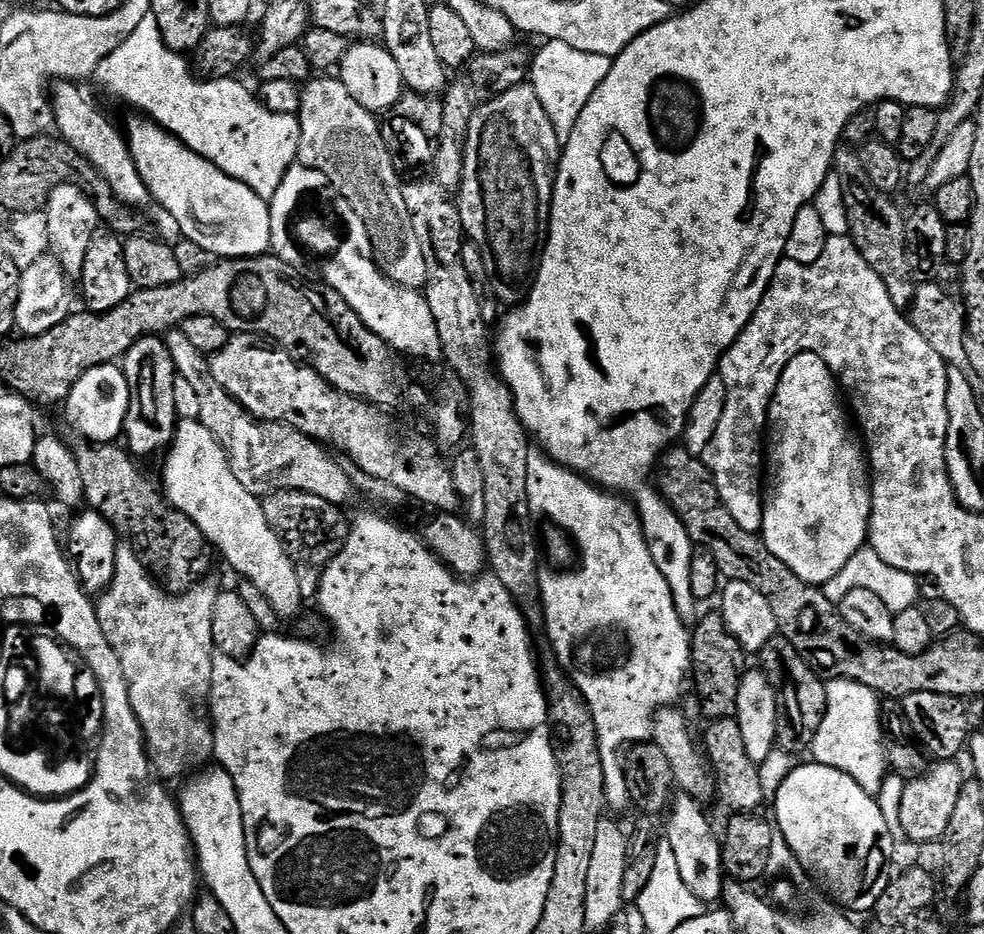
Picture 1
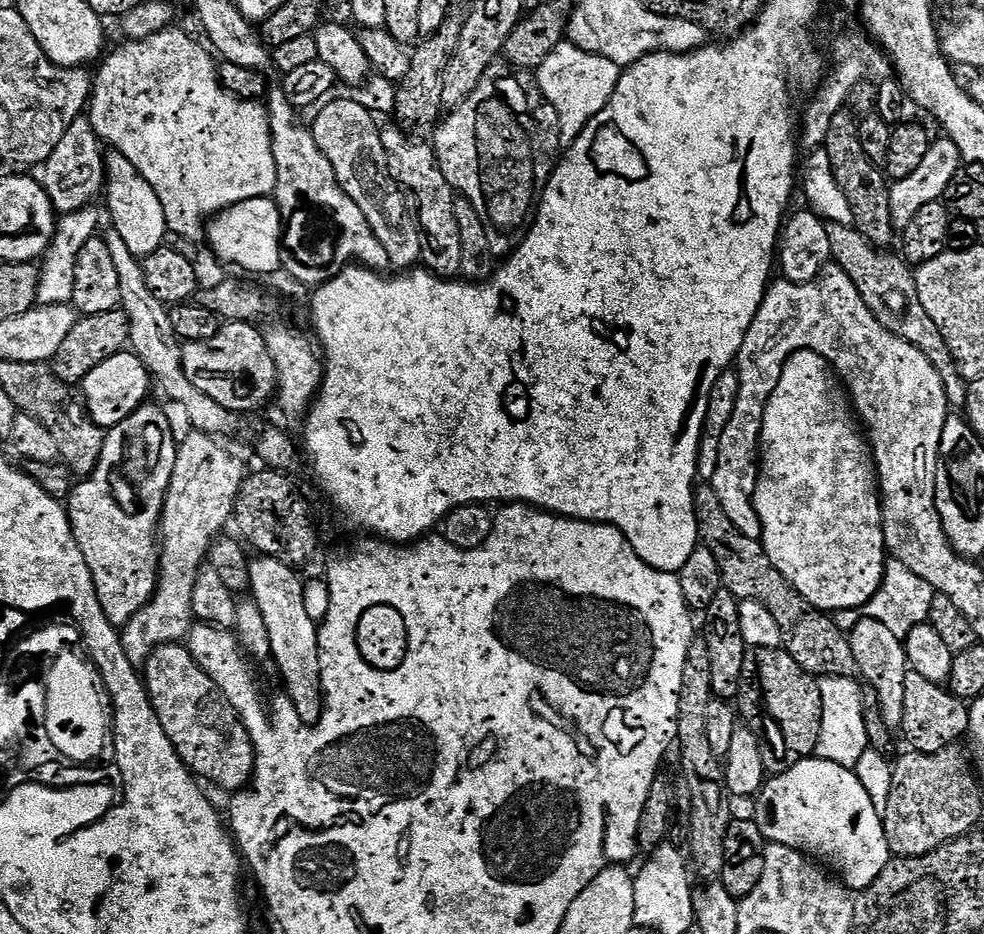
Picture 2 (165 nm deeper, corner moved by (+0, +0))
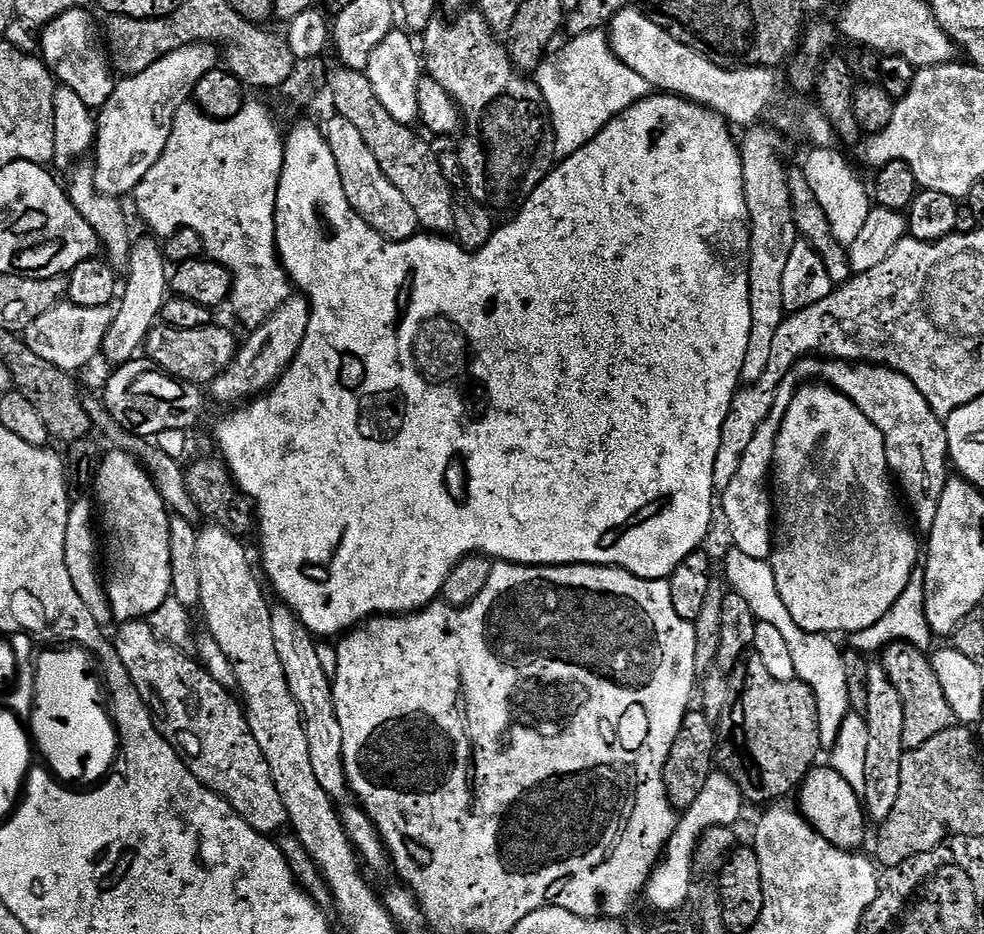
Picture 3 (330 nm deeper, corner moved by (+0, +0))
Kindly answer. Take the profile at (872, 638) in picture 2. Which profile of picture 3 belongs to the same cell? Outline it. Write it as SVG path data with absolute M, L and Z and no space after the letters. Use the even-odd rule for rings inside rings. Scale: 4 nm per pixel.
M874 662L869 665L867 689L869 697L864 721L868 730L868 750L866 750L866 788L862 793L862 803L871 819L873 816L876 822L883 822L890 818L898 797L901 760L906 751L902 742L905 707L902 706L901 695L890 682L881 663Z

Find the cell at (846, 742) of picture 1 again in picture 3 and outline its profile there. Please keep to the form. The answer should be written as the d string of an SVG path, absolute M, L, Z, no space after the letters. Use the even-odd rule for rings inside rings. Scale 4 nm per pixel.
M734 547L727 549L728 557L724 560L724 572L728 575L731 591L742 594L746 602L750 602L750 610L757 621L776 627L786 638L786 643L794 658L796 679L801 680L814 694L818 702L818 730L820 731L820 747L831 750L836 745L839 732L843 730L844 721L850 716L848 706L848 675L844 665L842 648L835 644L831 635L822 632L802 630L790 618L790 610L786 610L786 602L778 594L778 586L774 582L774 570L768 560L750 558L742 554L742 550Z

